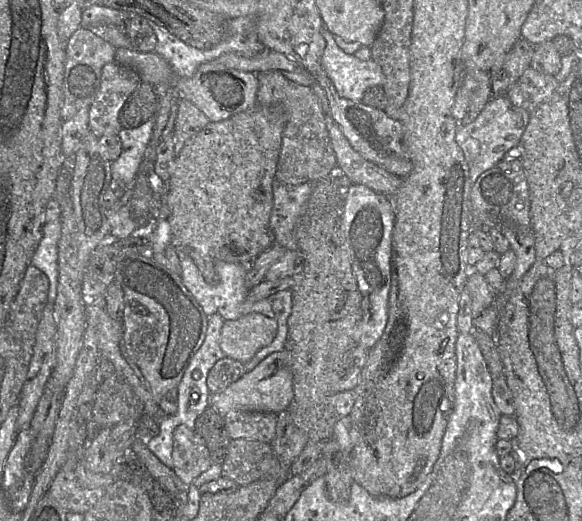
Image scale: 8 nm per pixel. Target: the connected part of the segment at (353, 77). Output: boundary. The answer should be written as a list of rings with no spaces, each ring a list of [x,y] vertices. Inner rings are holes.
[[[324,25],[322,36],[326,43],[322,66],[341,97],[360,102],[367,89],[384,86],[385,75],[373,59],[362,61],[354,54],[345,53]]]

